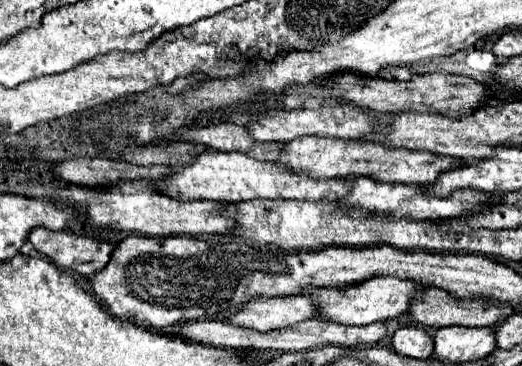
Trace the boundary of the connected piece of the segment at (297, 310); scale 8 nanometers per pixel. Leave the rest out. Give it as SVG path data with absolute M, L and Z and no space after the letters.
M275 296L275 298L253 298L241 312L229 318L231 324L255 328L259 332L281 330L295 326L303 320L317 316L319 308L309 296Z

